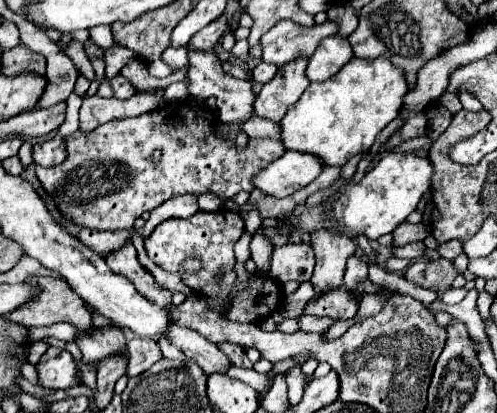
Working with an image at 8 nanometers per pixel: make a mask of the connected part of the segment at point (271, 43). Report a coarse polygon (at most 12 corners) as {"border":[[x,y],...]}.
{"border":[[280,21],[262,35],[262,59],[278,67],[306,57],[334,35],[312,27]]}

